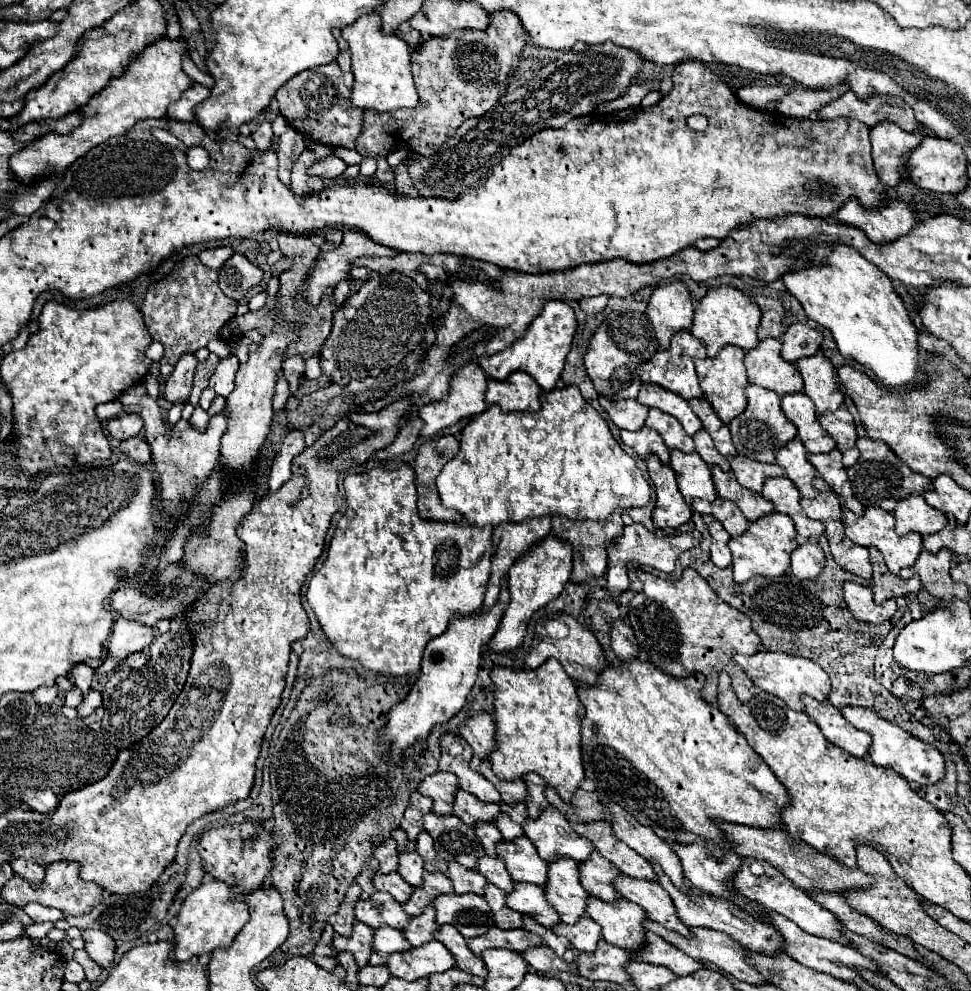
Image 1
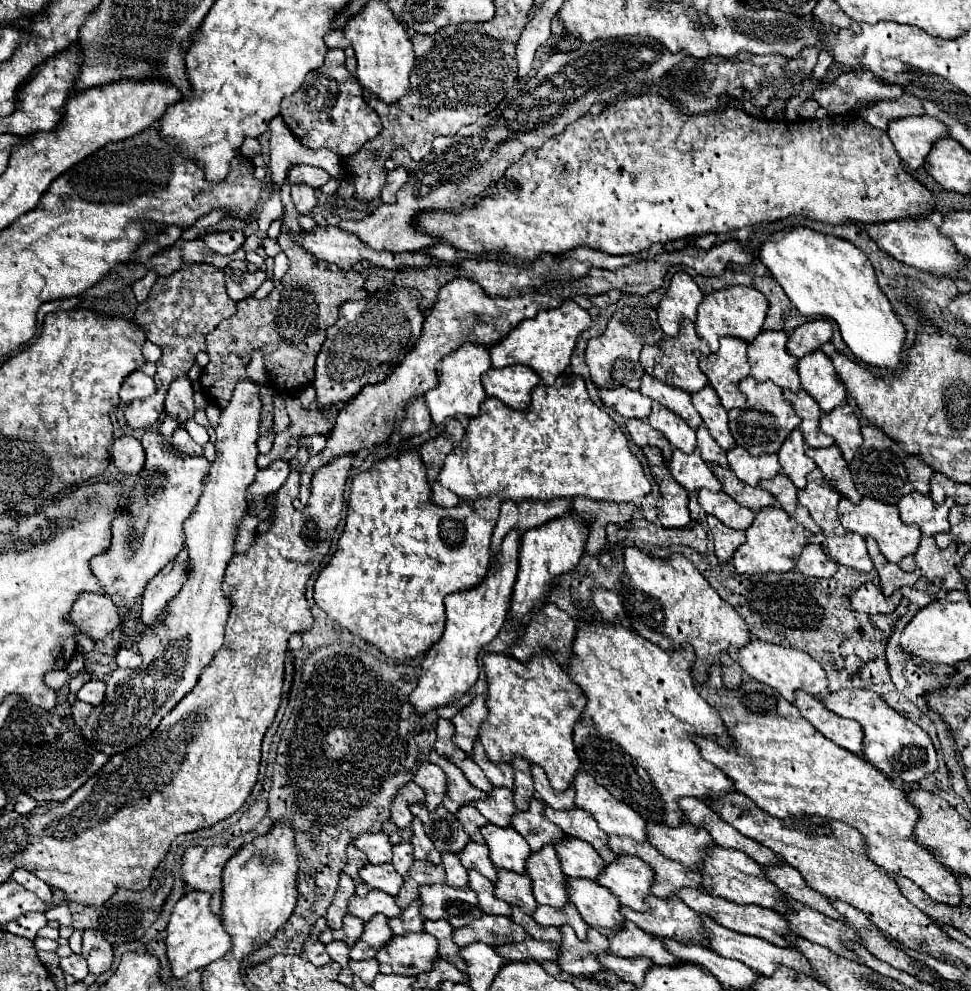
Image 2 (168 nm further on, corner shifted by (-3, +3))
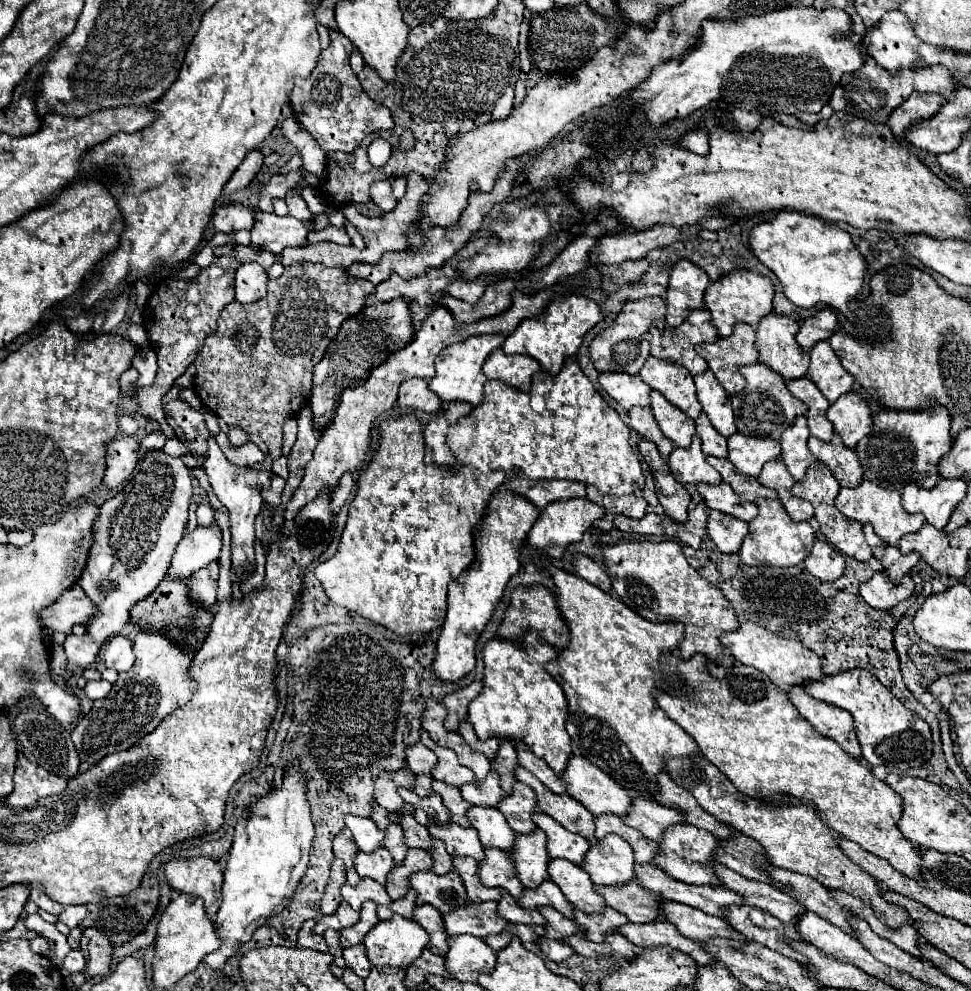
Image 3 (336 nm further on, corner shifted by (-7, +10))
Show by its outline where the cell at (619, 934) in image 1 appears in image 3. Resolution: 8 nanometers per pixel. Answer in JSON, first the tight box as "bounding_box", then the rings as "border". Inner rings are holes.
{"bounding_box":[549,858,605,914],"border":[[[551,858],[549,862],[549,878],[561,888],[565,898],[579,910],[591,914],[591,912],[601,912],[605,910],[605,902],[599,898],[599,894],[593,890],[593,882],[585,870],[579,866]]]}

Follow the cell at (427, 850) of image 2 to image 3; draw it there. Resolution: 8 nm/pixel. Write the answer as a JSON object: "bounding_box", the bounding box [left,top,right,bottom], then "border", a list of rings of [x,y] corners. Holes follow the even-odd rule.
{"bounding_box":[399,804,431,850],"border":[[[405,804],[403,810],[401,810],[401,818],[399,818],[399,824],[401,824],[403,834],[405,834],[405,844],[409,848],[423,848],[423,850],[427,850],[427,846],[431,844],[431,836],[427,834],[427,828],[421,826],[411,816],[411,810],[413,810],[413,806]]]}

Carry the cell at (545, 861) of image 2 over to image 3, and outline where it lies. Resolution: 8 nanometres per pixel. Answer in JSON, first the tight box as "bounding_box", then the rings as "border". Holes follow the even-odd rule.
{"bounding_box":[507,828,547,888],"border":[[[535,828],[531,834],[517,834],[513,848],[507,852],[515,864],[515,874],[525,888],[539,886],[547,878],[547,836]]]}

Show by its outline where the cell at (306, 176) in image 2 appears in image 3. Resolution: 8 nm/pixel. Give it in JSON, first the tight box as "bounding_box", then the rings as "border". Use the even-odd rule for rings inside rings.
{"bounding_box":[259,172,303,212],"border":[[[289,172],[289,174],[285,174],[285,176],[281,176],[281,174],[271,176],[269,182],[267,182],[267,186],[261,190],[259,210],[271,212],[271,210],[273,210],[271,200],[273,200],[273,198],[285,198],[285,194],[287,194],[289,190],[301,188],[301,182],[303,182],[301,172]]]}

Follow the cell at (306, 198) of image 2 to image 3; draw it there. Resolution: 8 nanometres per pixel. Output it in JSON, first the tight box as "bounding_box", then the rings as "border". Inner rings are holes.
{"bounding_box":[285,190,313,224],"border":[[[291,190],[291,192],[285,196],[285,202],[287,202],[287,206],[289,206],[289,216],[293,216],[293,218],[305,222],[305,224],[311,222],[313,214],[309,212],[309,208],[307,208],[305,200],[301,198],[299,190]]]}

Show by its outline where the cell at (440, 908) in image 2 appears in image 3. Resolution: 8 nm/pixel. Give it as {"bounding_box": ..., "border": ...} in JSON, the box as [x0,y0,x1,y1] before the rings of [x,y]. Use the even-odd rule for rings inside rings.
{"bounding_box":[409,872,465,912],"border":[[[415,872],[409,878],[411,888],[417,892],[415,904],[431,904],[439,912],[449,912],[453,906],[465,904],[465,886],[461,886],[461,878],[457,872],[433,874],[433,872]]]}

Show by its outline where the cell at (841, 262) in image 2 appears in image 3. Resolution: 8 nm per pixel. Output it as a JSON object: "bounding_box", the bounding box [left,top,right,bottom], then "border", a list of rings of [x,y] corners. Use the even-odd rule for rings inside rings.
{"bounding_box":[749,210,867,320],"border":[[[781,210],[781,212],[777,212],[775,218],[771,218],[767,222],[759,222],[749,232],[749,248],[757,256],[757,260],[779,278],[785,296],[795,306],[813,308],[817,302],[823,302],[831,308],[837,308],[839,312],[843,312],[847,318],[853,320],[853,312],[849,310],[849,302],[861,292],[867,264],[865,264],[863,256],[859,254],[859,250],[853,246],[851,236],[845,230],[841,230],[837,226],[829,226],[815,216],[807,216],[807,214],[793,212],[793,210]]]}

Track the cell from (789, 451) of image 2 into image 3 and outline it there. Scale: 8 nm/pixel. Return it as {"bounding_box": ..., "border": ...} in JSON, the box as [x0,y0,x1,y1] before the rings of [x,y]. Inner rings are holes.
{"bounding_box":[781,416,817,480],"border":[[[799,416],[793,422],[793,426],[789,426],[781,434],[781,446],[783,446],[781,460],[785,462],[787,470],[795,480],[801,480],[805,476],[807,466],[817,460],[807,448],[807,438],[809,438],[809,428],[805,416]]]}

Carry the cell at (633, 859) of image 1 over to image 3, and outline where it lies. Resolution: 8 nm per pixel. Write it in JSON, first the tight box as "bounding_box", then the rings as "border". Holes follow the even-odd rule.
{"bounding_box":[515,768,597,842],"border":[[[515,768],[515,778],[529,784],[537,794],[537,808],[545,814],[549,814],[553,820],[557,820],[563,828],[569,832],[581,834],[589,838],[589,842],[597,842],[593,838],[593,814],[581,806],[575,798],[569,798],[567,794],[553,794],[549,788],[541,786],[537,778],[533,778],[525,768]]]}

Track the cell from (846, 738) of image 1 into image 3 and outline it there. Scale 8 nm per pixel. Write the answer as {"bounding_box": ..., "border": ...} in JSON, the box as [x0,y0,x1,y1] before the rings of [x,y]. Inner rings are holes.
{"bounding_box":[789,686,861,760],"border":[[[793,686],[789,690],[789,700],[821,736],[835,740],[851,758],[857,760],[861,758],[861,748],[857,742],[853,718],[847,710],[811,698],[809,694],[805,694],[801,686]]]}

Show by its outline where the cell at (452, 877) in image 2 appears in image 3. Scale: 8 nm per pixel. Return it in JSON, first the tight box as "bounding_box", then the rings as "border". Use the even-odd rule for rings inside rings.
{"bounding_box":[427,838,453,874],"border":[[[433,838],[433,846],[427,850],[433,858],[433,866],[431,866],[431,872],[435,874],[447,874],[447,872],[453,872],[453,864],[451,864],[451,856],[447,854],[445,850],[445,844],[437,838]]]}

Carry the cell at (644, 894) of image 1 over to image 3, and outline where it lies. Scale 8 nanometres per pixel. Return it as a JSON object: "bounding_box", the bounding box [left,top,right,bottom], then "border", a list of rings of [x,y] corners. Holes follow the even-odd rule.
{"bounding_box":[581,834,633,886],"border":[[[607,834],[589,848],[581,868],[591,876],[593,884],[615,886],[633,878],[633,850],[617,834]]]}

